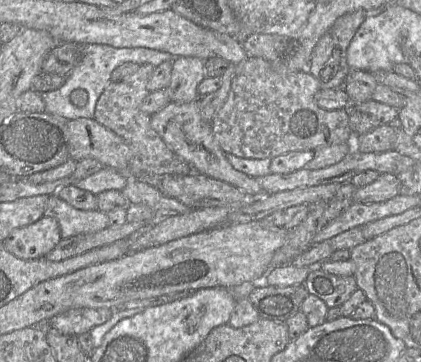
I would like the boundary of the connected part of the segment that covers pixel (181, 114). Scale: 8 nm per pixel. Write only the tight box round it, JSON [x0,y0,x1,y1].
[150,99,274,197]

